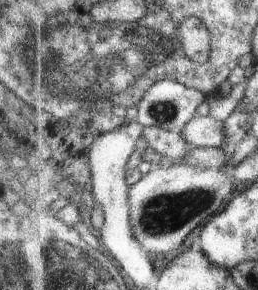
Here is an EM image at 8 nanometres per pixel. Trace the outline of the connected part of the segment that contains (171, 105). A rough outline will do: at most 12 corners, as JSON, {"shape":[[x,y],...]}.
{"shape":[[164,79],[148,90],[136,119],[172,133],[208,96]]}

